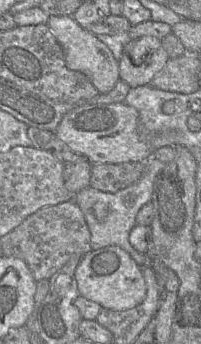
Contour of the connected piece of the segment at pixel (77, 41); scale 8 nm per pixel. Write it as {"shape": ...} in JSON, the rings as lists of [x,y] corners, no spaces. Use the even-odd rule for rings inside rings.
{"shape":[[[49,16],[47,25],[60,44],[70,70],[83,73],[99,93],[108,93],[115,87],[120,79],[119,62],[97,35],[81,27],[72,16]]]}

